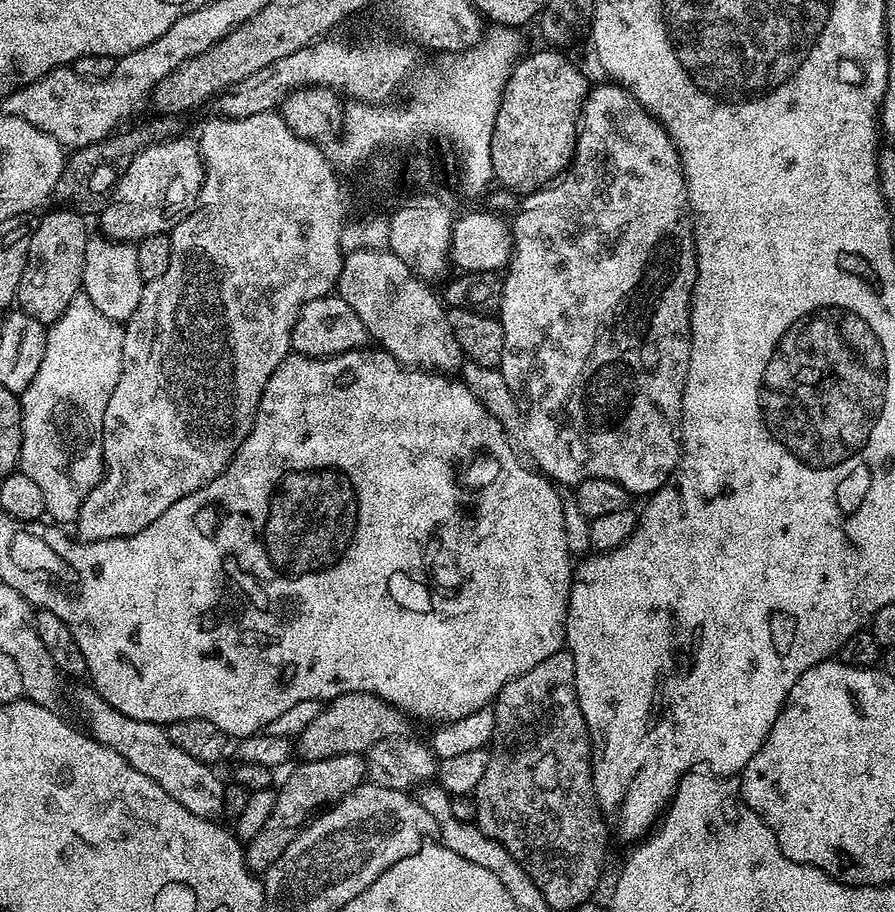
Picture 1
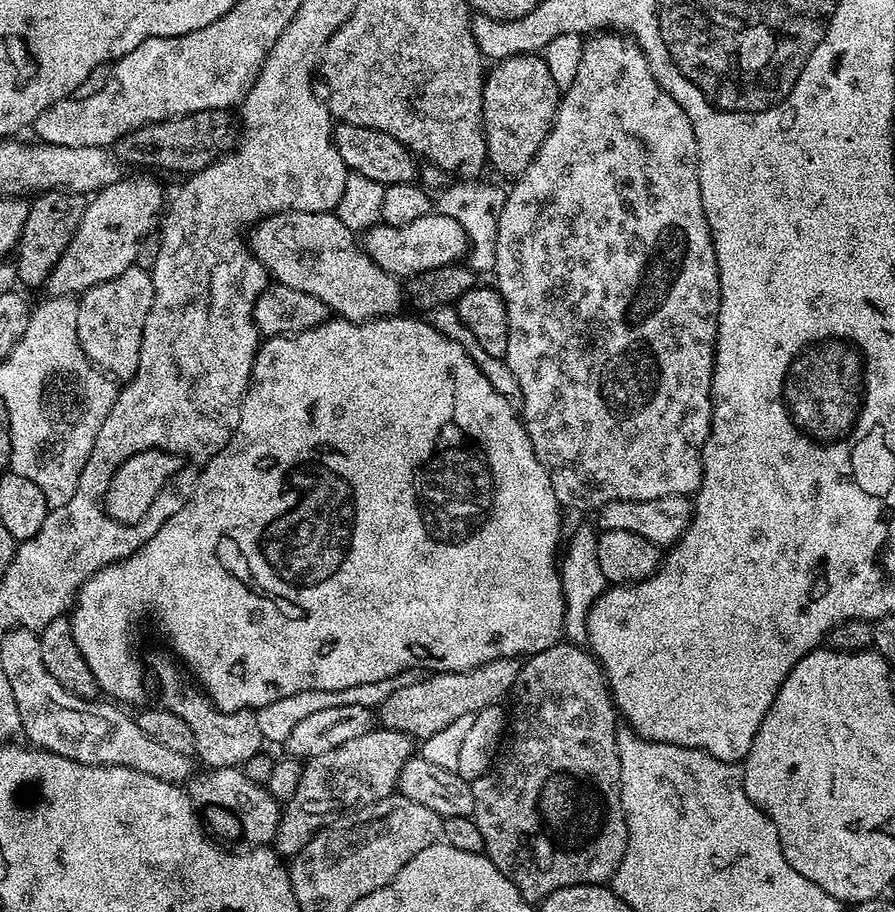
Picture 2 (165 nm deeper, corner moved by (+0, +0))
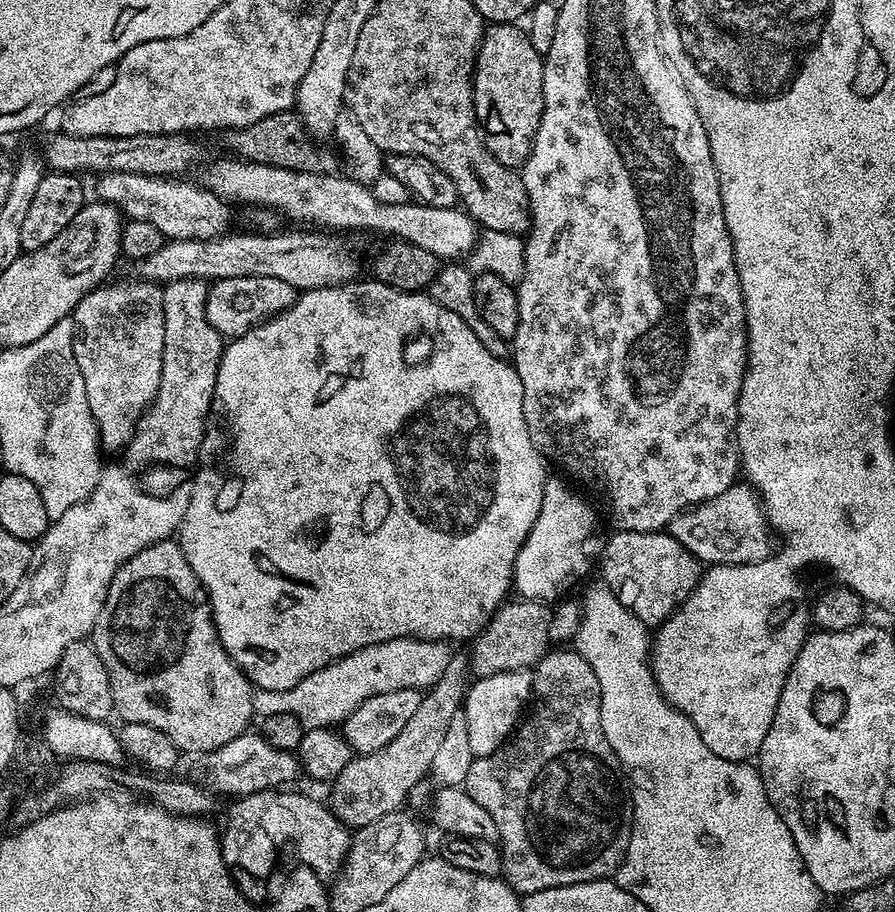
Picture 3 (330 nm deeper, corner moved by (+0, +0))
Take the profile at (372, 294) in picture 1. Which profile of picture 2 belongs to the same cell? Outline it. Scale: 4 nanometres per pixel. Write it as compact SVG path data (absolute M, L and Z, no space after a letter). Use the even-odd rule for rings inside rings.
M335 211L279 212L277 216L267 216L261 220L251 229L250 235L246 240L249 249L262 262L275 283L290 290L302 290L302 294L314 294L314 298L322 298L329 313L337 317L363 322L376 320L380 316L395 316L403 309L400 307L405 307L406 292L401 281L368 257L354 232L339 221Z

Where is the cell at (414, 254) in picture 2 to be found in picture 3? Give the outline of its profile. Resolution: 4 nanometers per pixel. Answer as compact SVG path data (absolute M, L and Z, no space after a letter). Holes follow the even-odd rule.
M324 230L308 231L312 232L280 232L277 236L255 236L252 232L244 232L241 236L225 234L209 240L168 240L162 246L162 250L158 250L158 254L150 254L150 258L139 261L139 275L145 280L159 282L161 285L171 284L173 280L215 282L243 276L282 278L282 282L290 282L290 286L305 292L315 288L351 284L361 275L360 260L352 253L351 246L343 240L343 235L329 234Z

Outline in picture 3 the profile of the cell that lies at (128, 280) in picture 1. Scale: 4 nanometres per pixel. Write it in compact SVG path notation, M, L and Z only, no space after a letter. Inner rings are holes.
M143 278L124 280L121 284L107 283L85 294L72 311L70 319L76 324L74 358L86 382L86 402L94 414L100 446L105 453L119 453L132 440L138 422L144 416L162 376L162 346L164 345L164 293L159 283Z

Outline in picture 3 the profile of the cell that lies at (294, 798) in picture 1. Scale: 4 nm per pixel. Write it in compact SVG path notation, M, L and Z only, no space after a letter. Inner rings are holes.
M454 654L450 658L450 666L446 666L446 674L442 674L435 688L423 693L421 705L402 732L380 750L353 755L346 770L342 770L342 774L338 774L330 784L330 807L342 823L352 830L365 828L378 822L378 818L391 812L399 812L405 807L414 786L431 773L434 754L440 749L442 737L446 735L454 714L461 712L464 707L469 683L469 657Z

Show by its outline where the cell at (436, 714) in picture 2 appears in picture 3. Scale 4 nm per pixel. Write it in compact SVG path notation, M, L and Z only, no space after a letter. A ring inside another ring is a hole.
M513 599L497 608L484 631L471 641L470 672L473 677L522 672L531 669L550 651L552 608L538 600Z

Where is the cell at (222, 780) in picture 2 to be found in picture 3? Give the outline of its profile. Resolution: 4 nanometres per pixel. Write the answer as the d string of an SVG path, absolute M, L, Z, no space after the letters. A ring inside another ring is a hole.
M264 789L261 792L241 796L231 805L235 817L245 820L247 817L259 818L277 827L292 825L292 830L281 831L281 836L288 848L297 856L299 863L305 868L314 870L321 880L328 882L344 866L348 856L348 847L352 844L352 836L347 824L342 823L327 803L319 804L312 796L303 796L300 792L290 790Z

